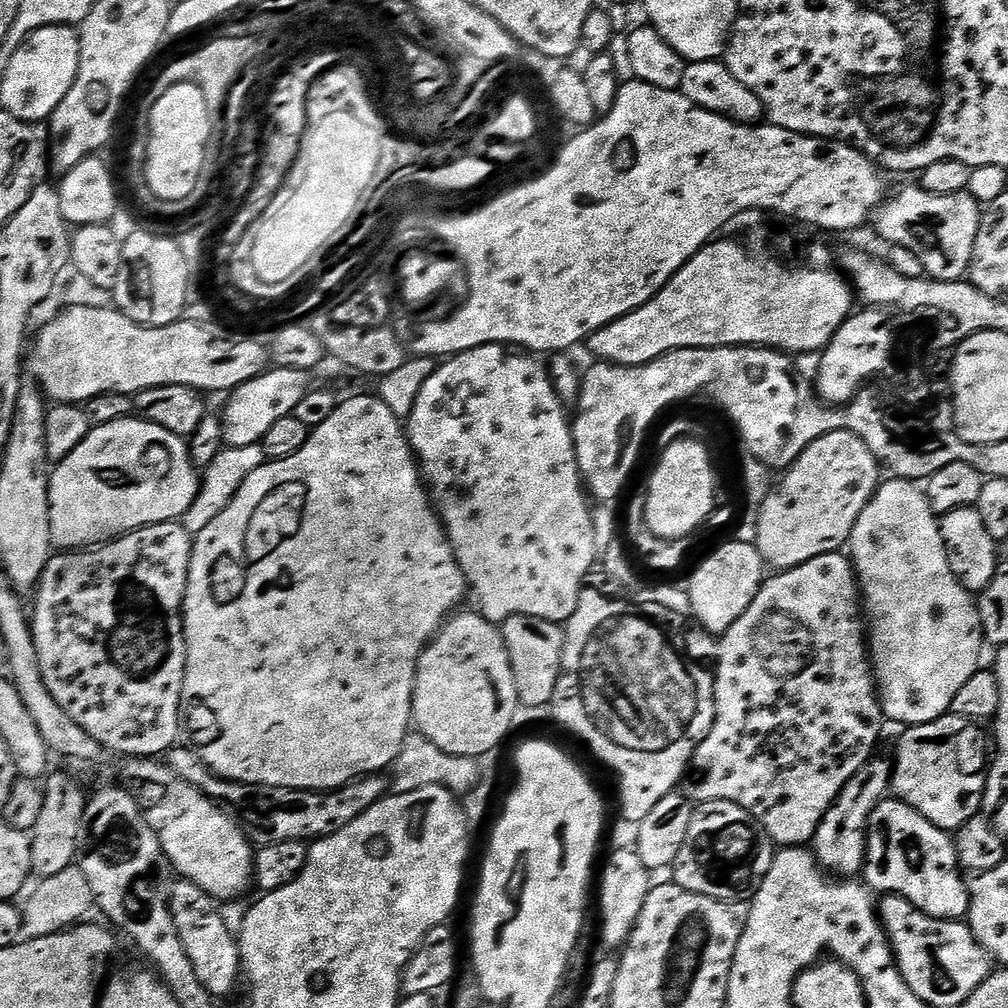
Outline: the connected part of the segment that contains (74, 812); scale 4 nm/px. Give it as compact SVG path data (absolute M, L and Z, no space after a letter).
M54 772L43 781L42 811L30 838L32 842L32 871L41 879L52 877L54 874L58 874L59 871L73 865L77 857L78 843L81 840L81 828L88 801L86 792L84 794L83 790L70 777L63 776L60 772Z

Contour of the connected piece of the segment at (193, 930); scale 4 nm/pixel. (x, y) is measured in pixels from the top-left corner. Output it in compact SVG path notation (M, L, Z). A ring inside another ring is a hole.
M180 878L171 885L169 909L177 924L178 936L199 982L213 998L228 996L242 980L240 966L240 945L237 937L228 929L228 924L216 913L217 901L206 890L194 886L194 882Z

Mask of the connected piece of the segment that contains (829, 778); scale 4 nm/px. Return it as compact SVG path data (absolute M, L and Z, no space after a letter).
M843 551L831 552L830 554L822 554L818 558L810 558L810 562L802 562L802 566L794 566L777 571L775 574L769 575L764 583L760 586L760 593L754 598L754 602L750 602L750 610L746 610L746 614L742 614L742 618L738 618L738 622L734 622L734 626L730 626L730 630L726 630L720 637L720 653L716 656L716 668L714 667L714 698L716 699L716 717L714 718L714 726L710 730L710 734L706 734L706 738L696 747L696 753L692 755L692 763L690 771L686 777L688 790L686 796L689 801L697 804L705 804L706 802L734 802L738 806L742 806L742 810L746 810L755 818L757 824L760 825L765 834L772 839L773 845L776 846L808 846L811 845L814 834L818 830L818 826L822 822L822 818L826 814L826 810L830 810L830 806L838 798L838 794L846 786L846 782L850 782L850 778L854 778L854 774L858 774L858 770L862 770L862 766L873 759L876 743L880 740L880 724L882 725L882 709L880 707L880 697L878 695L878 685L874 679L874 673L870 663L870 649L866 643L866 620L862 615L862 593L856 575L856 569L852 566L852 561Z

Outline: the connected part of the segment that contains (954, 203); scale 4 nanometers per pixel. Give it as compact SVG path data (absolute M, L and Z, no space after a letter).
M914 186L902 189L897 196L889 195L875 213L874 225L885 245L906 246L906 250L912 251L922 261L925 277L962 280L972 267L981 215L982 205L969 191L939 196Z

